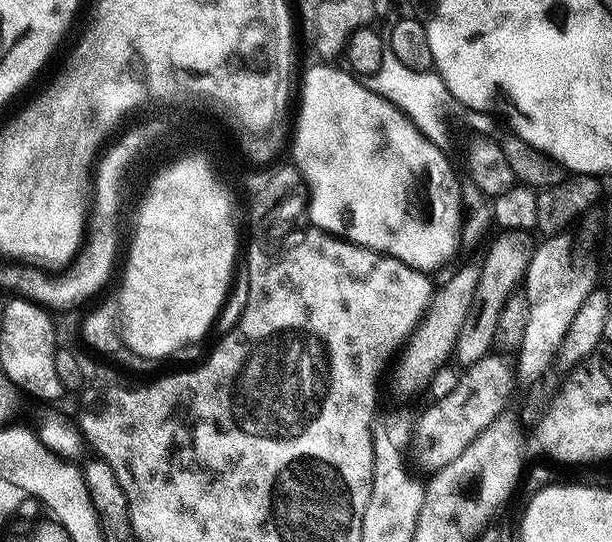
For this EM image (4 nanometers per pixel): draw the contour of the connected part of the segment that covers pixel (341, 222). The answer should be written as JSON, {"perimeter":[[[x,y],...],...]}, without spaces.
{"perimeter":[[[310,65],[305,68],[307,71],[306,76],[302,79],[300,101],[305,103],[306,111],[300,107],[296,111],[302,116],[302,131],[298,133],[299,139],[294,149],[298,154],[299,173],[302,175],[302,182],[305,183],[308,192],[309,222],[329,235],[347,239],[349,243],[367,247],[382,255],[396,257],[396,261],[404,261],[404,265],[408,265],[412,269],[434,273],[437,267],[444,266],[457,251],[460,251],[464,210],[462,211],[461,201],[454,196],[454,190],[458,187],[458,179],[454,176],[454,167],[450,164],[449,157],[438,148],[441,146],[435,140],[429,139],[399,107],[370,90],[361,78],[355,77],[349,70],[343,69],[341,66],[339,66],[340,68],[334,66],[338,65]]]}

